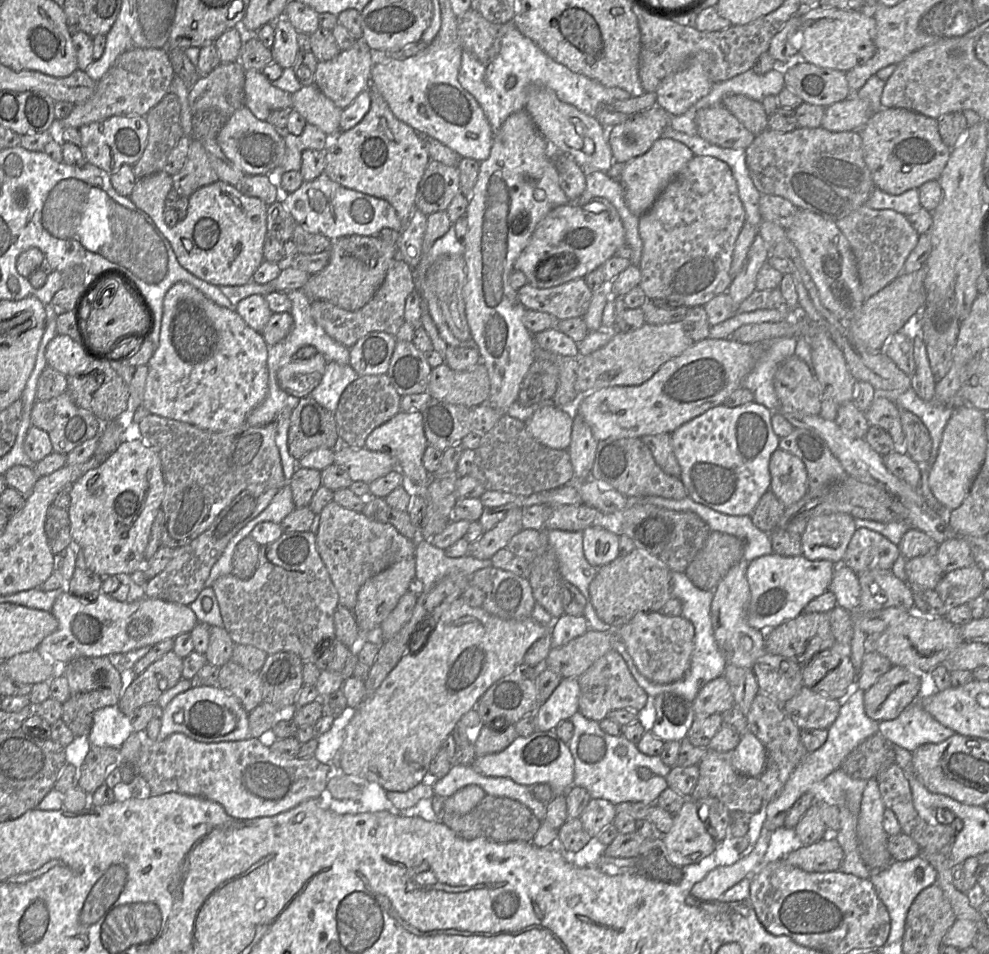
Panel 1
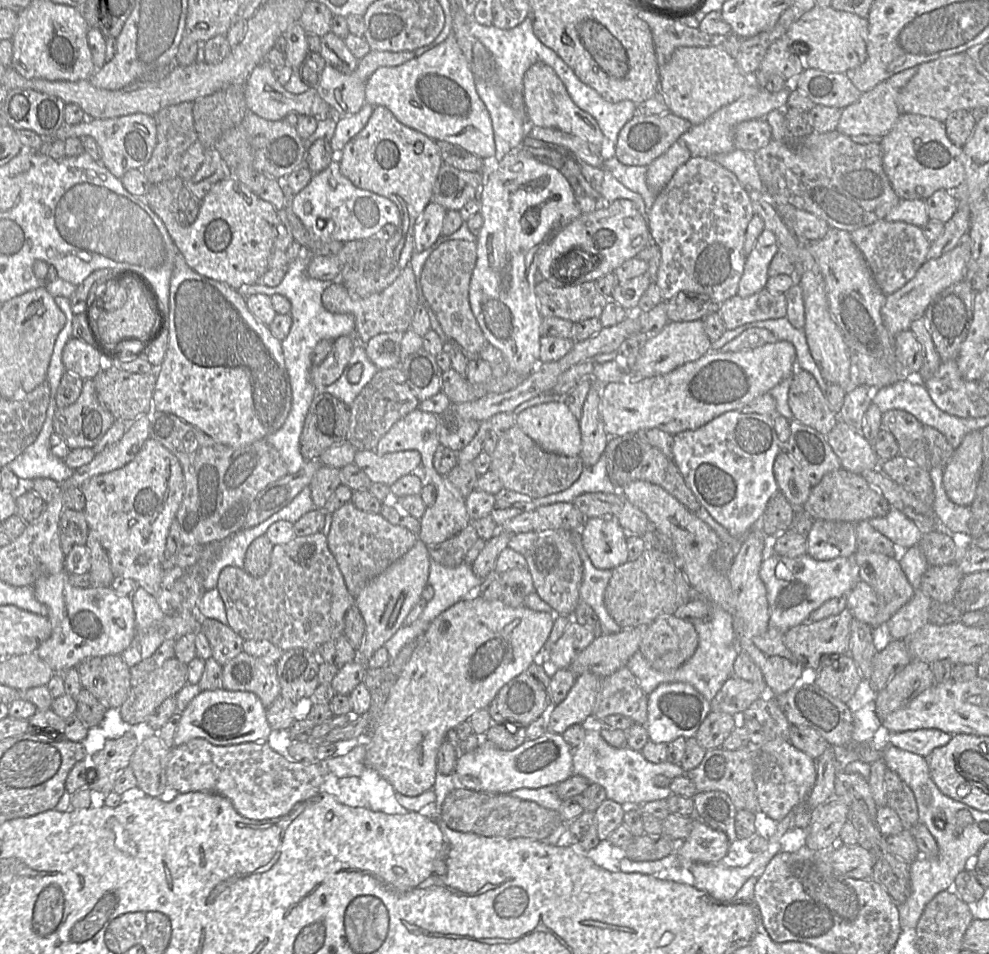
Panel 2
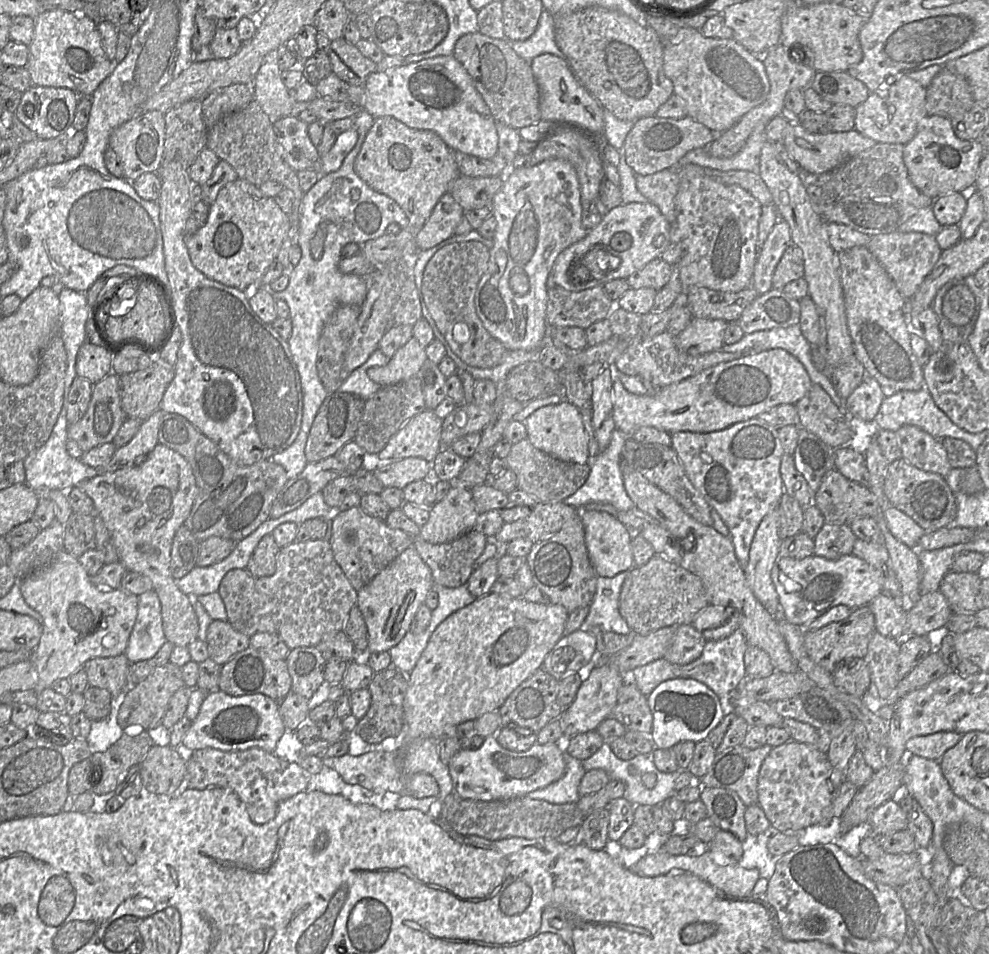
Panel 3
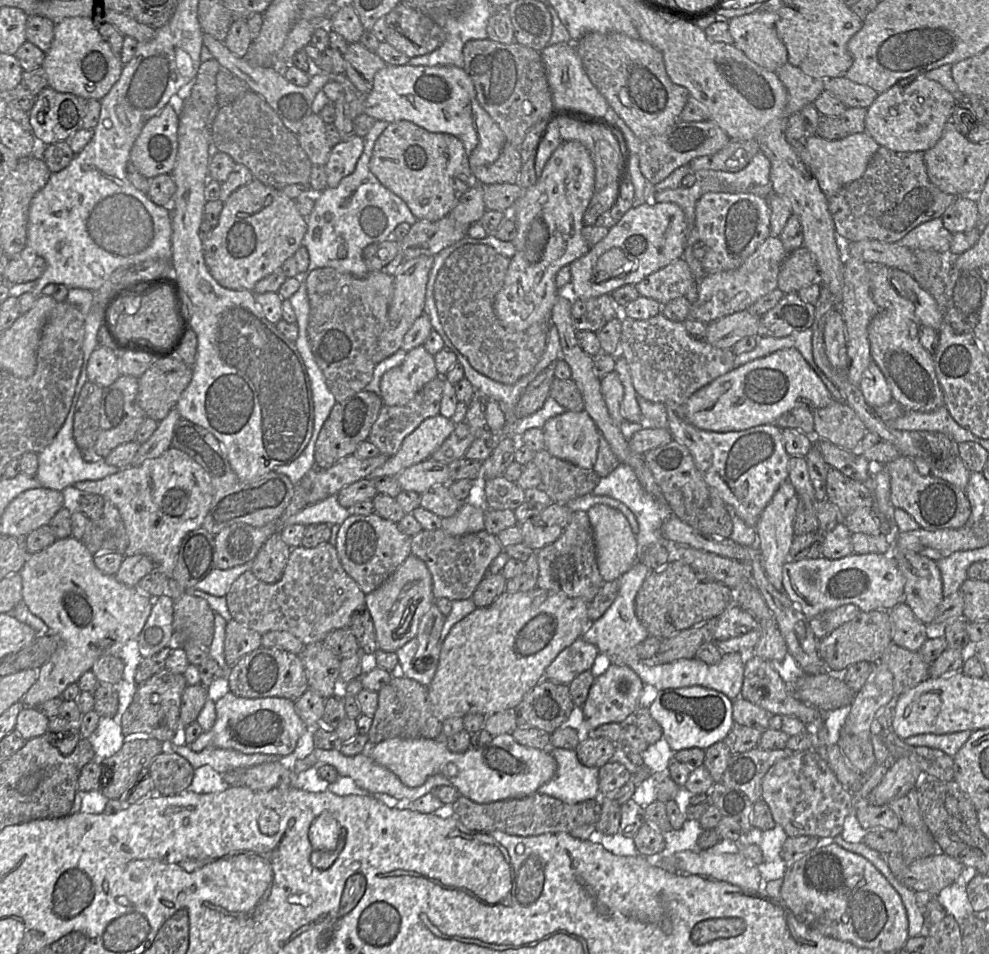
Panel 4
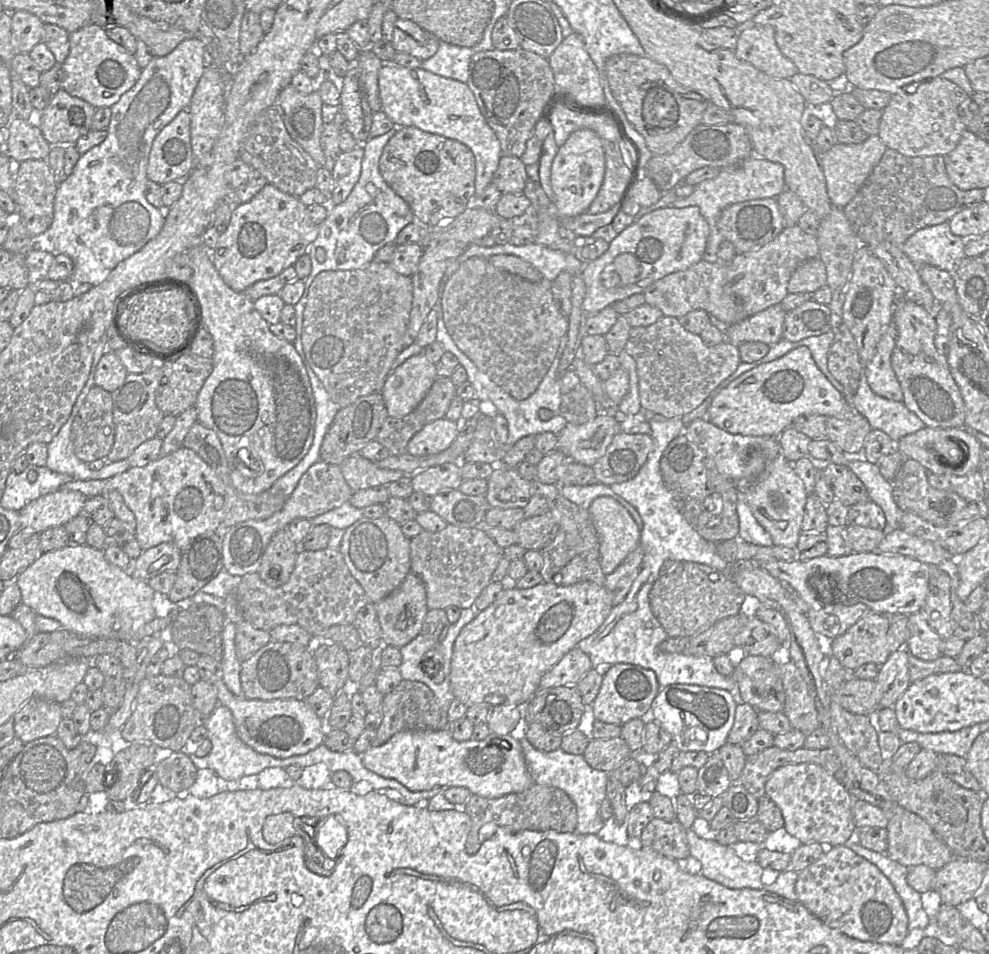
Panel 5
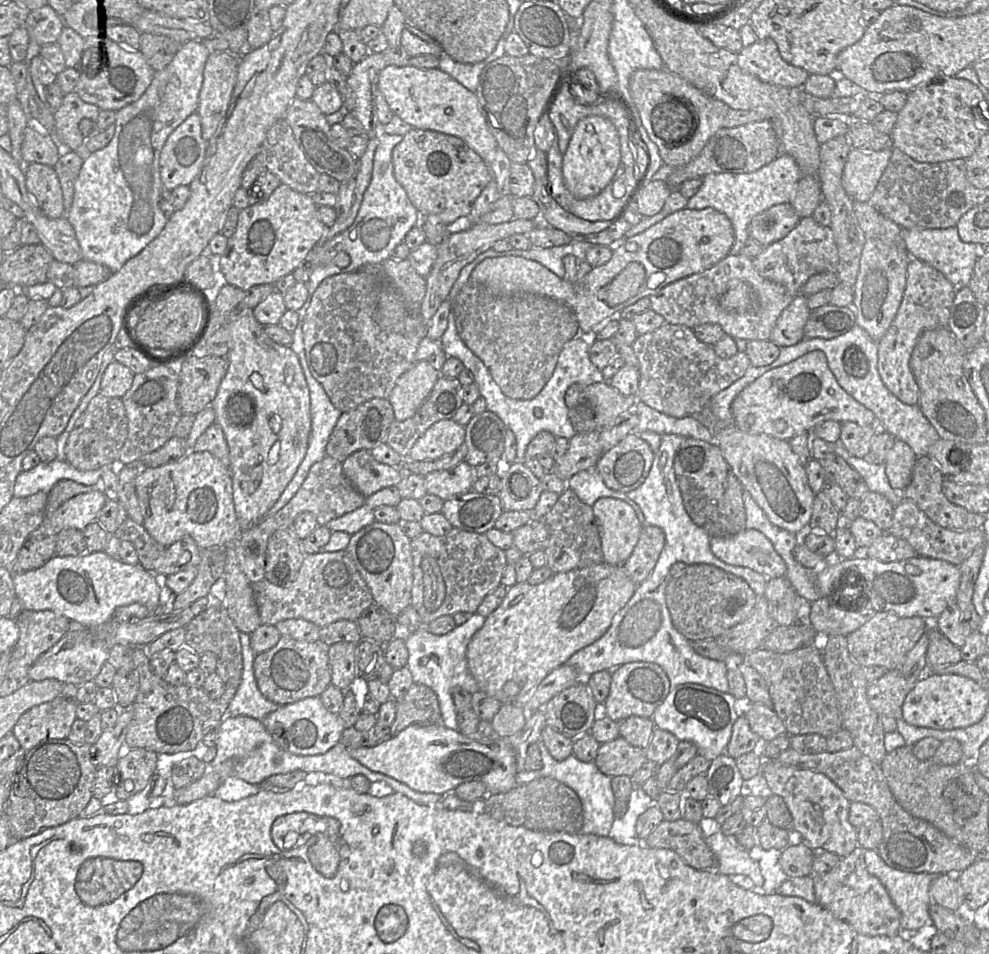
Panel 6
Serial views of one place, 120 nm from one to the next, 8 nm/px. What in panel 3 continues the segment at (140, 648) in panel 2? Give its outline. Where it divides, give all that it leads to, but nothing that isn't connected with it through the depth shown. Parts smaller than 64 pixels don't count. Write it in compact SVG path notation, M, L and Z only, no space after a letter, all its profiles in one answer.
M152 589L138 596L138 612L124 655L130 663L152 658L167 641L161 605Z

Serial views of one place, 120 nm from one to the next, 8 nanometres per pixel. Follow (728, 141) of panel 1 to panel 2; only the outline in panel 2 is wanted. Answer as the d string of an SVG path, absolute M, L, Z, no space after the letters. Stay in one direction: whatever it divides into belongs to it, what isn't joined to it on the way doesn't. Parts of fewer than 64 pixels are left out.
M765 119L744 121L734 129L734 146L736 149L757 151L771 140L771 128Z

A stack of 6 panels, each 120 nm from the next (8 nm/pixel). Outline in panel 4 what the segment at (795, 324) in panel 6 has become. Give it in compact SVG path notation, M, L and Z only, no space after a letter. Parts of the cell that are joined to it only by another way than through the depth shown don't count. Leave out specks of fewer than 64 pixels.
M744 310L719 318L707 324L704 340L717 348L732 349L743 337L758 335L760 317Z

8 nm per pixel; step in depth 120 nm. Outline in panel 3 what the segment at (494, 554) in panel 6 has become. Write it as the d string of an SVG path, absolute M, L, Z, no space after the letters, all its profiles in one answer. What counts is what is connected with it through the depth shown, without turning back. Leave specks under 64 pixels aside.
M475 529L457 539L442 544L432 544L420 535L414 537L413 546L429 566L435 584L448 588L466 585L474 563L483 553L490 539Z

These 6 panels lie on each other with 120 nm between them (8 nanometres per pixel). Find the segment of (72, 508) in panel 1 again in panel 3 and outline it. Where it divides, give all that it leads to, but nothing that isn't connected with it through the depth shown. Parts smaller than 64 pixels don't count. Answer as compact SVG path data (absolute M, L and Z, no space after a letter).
M158 443L139 465L99 475L83 481L78 486L94 503L94 515L101 517L110 533L118 555L118 561L127 572L136 572L148 577L152 589L158 595L164 635L175 646L188 647L198 639L199 624L191 597L183 593L176 584L170 570L171 548L176 531L188 517L197 492L196 480L185 458L178 452Z

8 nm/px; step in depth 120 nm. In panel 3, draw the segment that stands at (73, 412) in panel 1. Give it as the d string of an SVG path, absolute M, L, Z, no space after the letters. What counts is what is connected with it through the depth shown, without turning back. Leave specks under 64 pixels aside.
M111 372L93 385L88 409L79 421L68 424L68 437L87 452L112 442L126 419L121 407L120 376Z

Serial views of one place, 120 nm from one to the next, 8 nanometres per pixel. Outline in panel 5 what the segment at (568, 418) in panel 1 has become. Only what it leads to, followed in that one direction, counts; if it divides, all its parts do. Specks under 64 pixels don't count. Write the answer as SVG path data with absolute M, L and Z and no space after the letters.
M599 413L592 421L582 425L567 423L556 435L558 450L569 459L592 467L605 454L619 432L619 416Z

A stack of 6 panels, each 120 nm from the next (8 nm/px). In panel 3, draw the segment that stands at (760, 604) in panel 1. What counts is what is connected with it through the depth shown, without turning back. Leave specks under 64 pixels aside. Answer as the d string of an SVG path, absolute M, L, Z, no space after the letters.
M853 554L837 560L814 555L800 560L780 557L772 568L771 577L779 596L782 617L800 627L807 627L813 620L838 605L851 609L868 606L883 592L879 572Z

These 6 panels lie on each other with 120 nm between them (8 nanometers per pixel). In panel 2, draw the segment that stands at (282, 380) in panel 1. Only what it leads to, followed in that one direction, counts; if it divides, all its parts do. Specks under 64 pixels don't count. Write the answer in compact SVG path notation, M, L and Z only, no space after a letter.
M355 335L341 336L334 340L332 350L325 360L311 368L311 382L317 390L333 384L341 377L356 344Z

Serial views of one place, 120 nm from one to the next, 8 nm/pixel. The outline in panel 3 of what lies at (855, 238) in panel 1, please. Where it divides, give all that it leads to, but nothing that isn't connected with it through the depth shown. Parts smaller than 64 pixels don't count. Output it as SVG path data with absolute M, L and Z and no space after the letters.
M899 231L871 236L868 250L882 265L905 299L912 297L938 261L942 249L931 236L922 232Z

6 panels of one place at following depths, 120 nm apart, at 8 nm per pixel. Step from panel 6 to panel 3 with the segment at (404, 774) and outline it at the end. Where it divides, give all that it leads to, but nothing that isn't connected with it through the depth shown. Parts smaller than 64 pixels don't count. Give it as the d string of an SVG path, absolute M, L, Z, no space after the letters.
M495 736L486 737L481 747L476 750L461 749L450 759L447 766L454 785L454 791L464 799L494 801L524 797L530 792L545 788L564 775L566 770L564 740L561 744L535 743L526 751L515 752L503 748Z

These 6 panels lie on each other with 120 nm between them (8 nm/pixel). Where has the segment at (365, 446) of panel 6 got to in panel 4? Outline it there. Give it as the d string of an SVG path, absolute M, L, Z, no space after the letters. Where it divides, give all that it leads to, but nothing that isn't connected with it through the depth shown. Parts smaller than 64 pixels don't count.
M360 391L343 401L336 402L325 420L314 448L316 468L329 468L339 460L353 455L357 446L367 440L370 430L378 418L383 405L379 394Z

